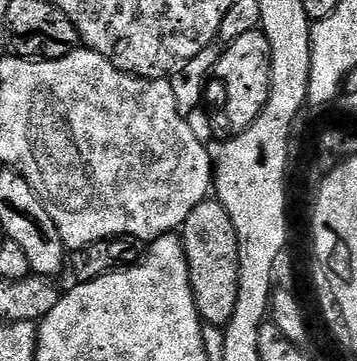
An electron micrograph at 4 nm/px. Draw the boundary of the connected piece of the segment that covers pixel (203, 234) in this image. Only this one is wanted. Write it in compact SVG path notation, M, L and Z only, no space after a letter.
M207 197L203 202L195 207L185 218L185 222L181 226L182 242L185 245L185 255L190 257L193 255L193 265L189 268L189 280L191 285L197 283L193 288L193 295L198 297L201 295L201 303L197 306L202 320L209 315L204 321L210 328L224 328L231 321L232 315L235 313L235 305L239 297L240 285L240 253L238 251L237 235L232 219L216 198Z

